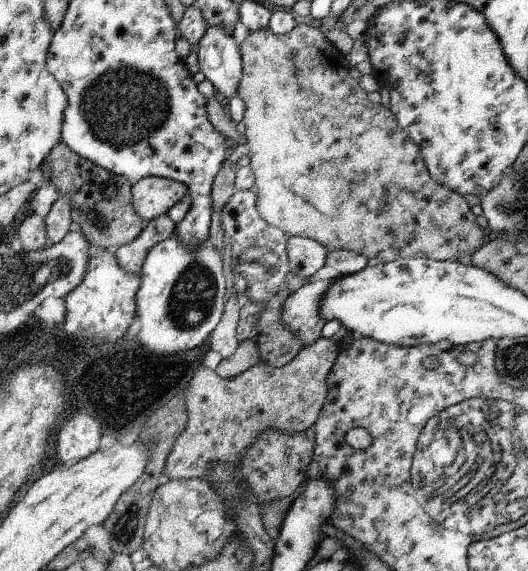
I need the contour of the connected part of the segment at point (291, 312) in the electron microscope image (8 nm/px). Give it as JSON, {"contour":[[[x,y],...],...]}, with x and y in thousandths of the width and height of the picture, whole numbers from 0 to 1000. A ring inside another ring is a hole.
{"contour":[[[627,492],[583,496],[551,511],[536,529],[530,560],[542,574],[566,590],[574,609],[585,608],[608,592],[617,562],[606,553],[606,527]]]}

